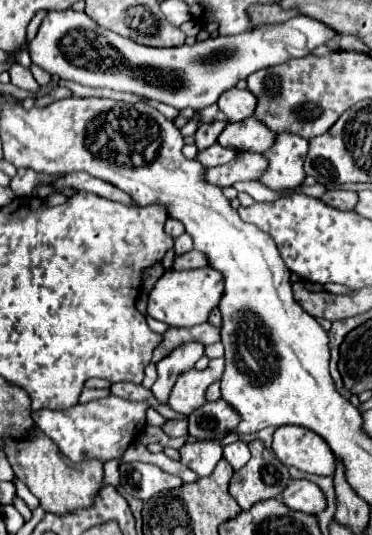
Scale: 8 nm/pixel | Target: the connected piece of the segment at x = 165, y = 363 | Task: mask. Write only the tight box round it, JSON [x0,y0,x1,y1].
[152,342,206,404]

